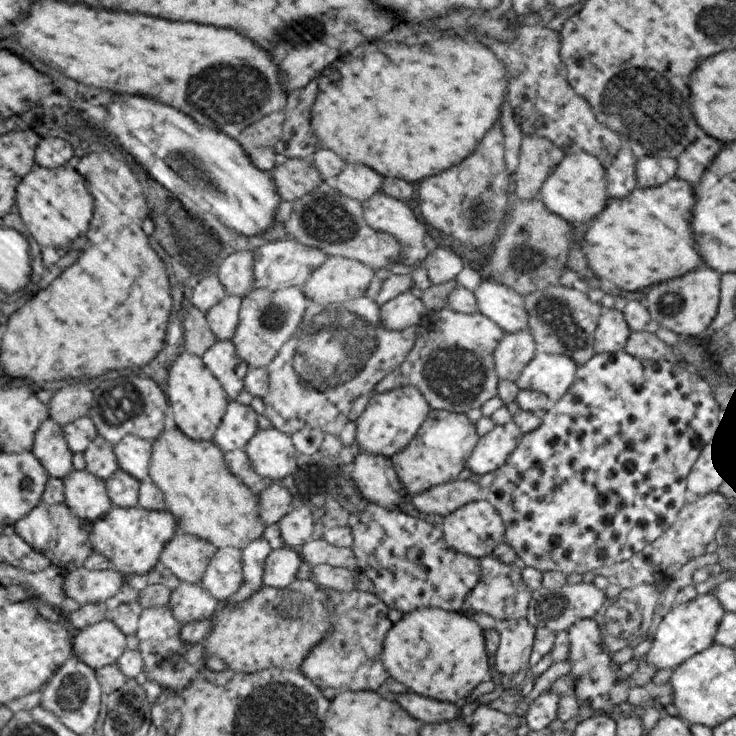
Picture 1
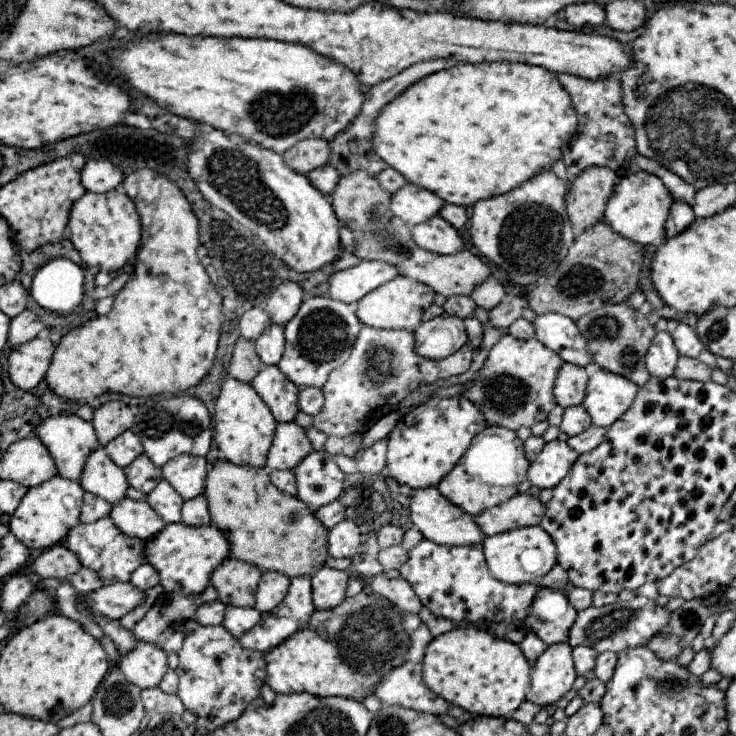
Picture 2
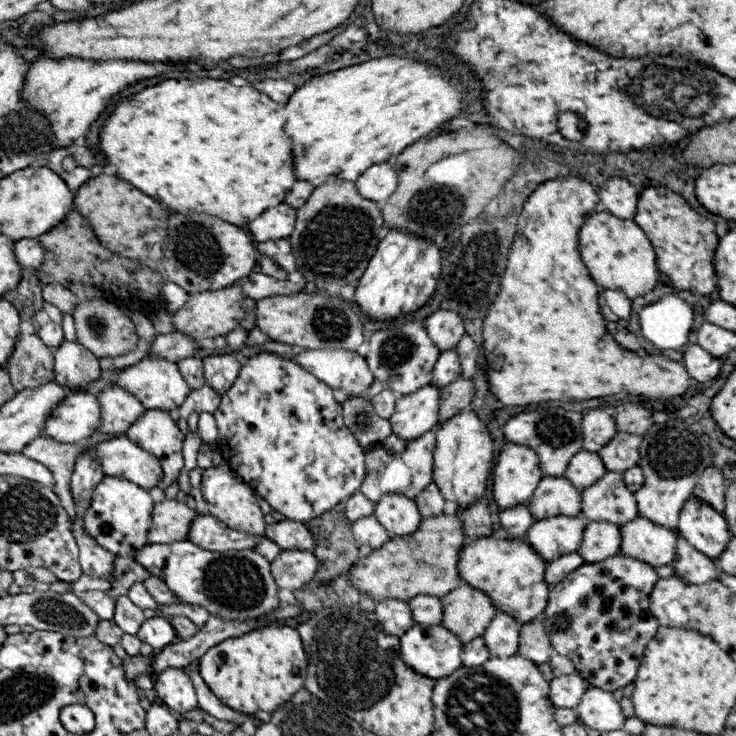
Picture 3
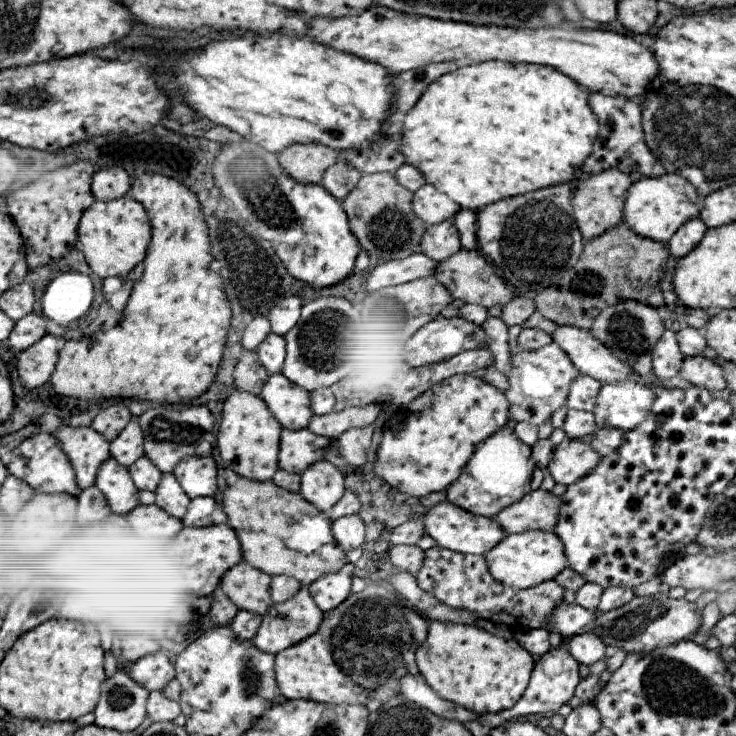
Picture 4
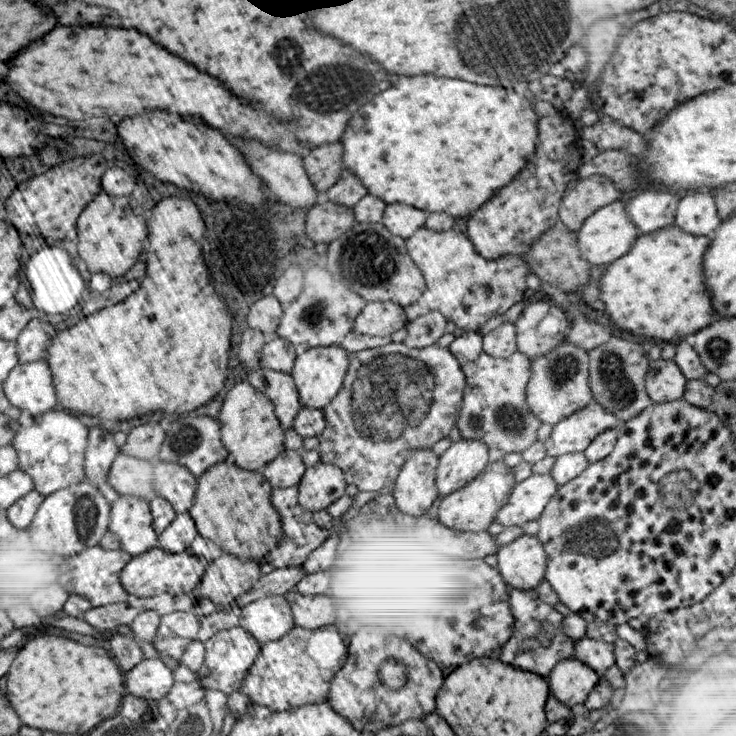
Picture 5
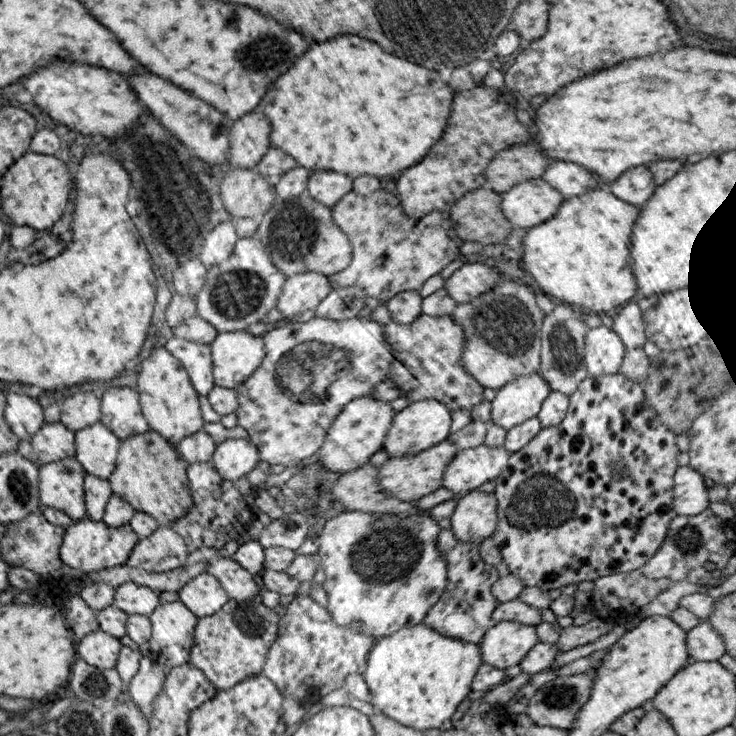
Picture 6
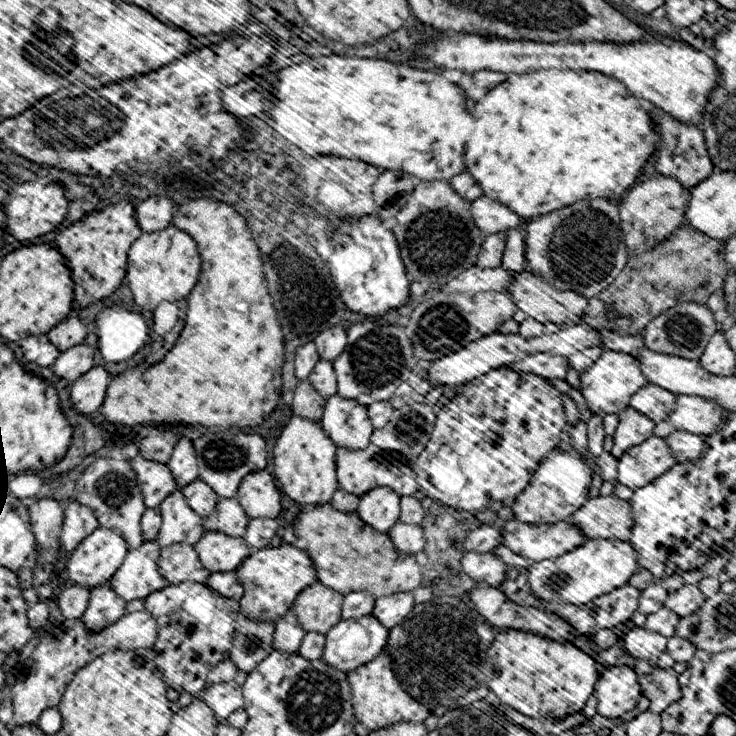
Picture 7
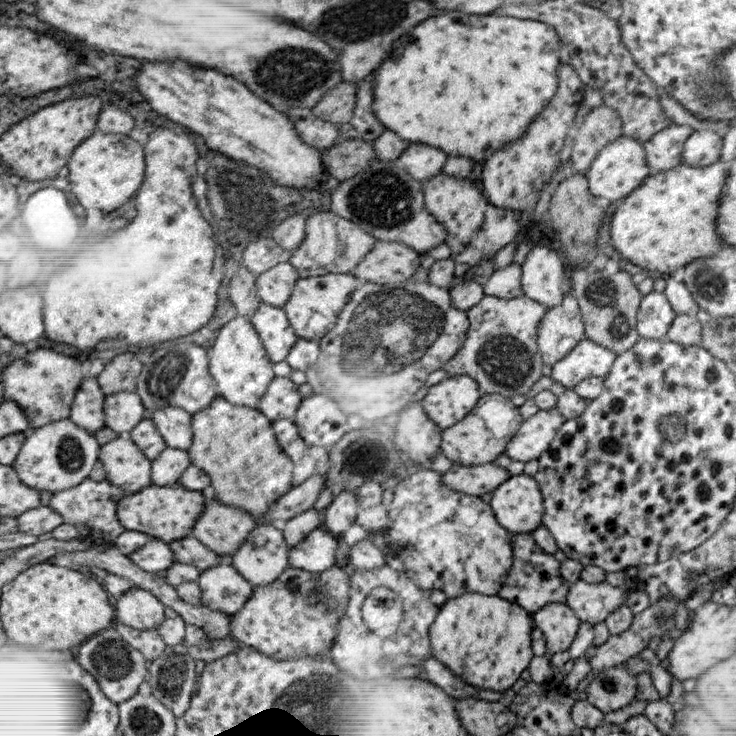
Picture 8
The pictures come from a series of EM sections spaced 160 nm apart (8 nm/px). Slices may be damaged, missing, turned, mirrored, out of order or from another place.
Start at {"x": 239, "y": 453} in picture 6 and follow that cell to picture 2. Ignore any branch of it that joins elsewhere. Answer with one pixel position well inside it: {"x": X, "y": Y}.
{"x": 319, "y": 481}

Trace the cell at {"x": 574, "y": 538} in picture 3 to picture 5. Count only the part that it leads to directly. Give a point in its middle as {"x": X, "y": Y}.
{"x": 129, "y": 518}

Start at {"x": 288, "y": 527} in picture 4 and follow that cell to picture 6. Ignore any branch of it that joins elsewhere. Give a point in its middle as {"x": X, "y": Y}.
{"x": 151, "y": 478}

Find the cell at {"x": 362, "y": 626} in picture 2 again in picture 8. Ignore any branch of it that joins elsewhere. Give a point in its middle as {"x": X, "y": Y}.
{"x": 295, "y": 617}

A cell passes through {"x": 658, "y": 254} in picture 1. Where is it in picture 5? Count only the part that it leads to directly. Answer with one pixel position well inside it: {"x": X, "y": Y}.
{"x": 656, "y": 291}

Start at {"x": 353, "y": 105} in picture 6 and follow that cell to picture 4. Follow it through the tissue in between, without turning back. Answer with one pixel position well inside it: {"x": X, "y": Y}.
{"x": 493, "y": 131}

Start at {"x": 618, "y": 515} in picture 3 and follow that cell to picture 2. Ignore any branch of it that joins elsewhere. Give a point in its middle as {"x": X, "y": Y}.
{"x": 99, "y": 477}

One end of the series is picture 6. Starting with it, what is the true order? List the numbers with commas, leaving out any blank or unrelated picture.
6, 5, 8, 1, 2, 4, 7, 3

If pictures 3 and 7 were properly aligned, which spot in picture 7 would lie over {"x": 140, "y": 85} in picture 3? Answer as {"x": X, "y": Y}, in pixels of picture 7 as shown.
{"x": 633, "y": 83}

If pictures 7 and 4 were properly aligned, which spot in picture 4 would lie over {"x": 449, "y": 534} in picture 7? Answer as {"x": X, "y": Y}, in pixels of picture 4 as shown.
{"x": 393, "y": 523}

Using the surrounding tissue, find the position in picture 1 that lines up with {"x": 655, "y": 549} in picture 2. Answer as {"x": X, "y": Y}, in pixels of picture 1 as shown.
{"x": 616, "y": 527}

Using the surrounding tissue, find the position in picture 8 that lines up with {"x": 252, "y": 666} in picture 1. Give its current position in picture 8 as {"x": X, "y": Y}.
{"x": 298, "y": 658}

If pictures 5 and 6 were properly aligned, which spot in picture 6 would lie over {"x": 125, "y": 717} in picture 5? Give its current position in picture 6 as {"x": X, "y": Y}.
{"x": 86, "y": 689}

